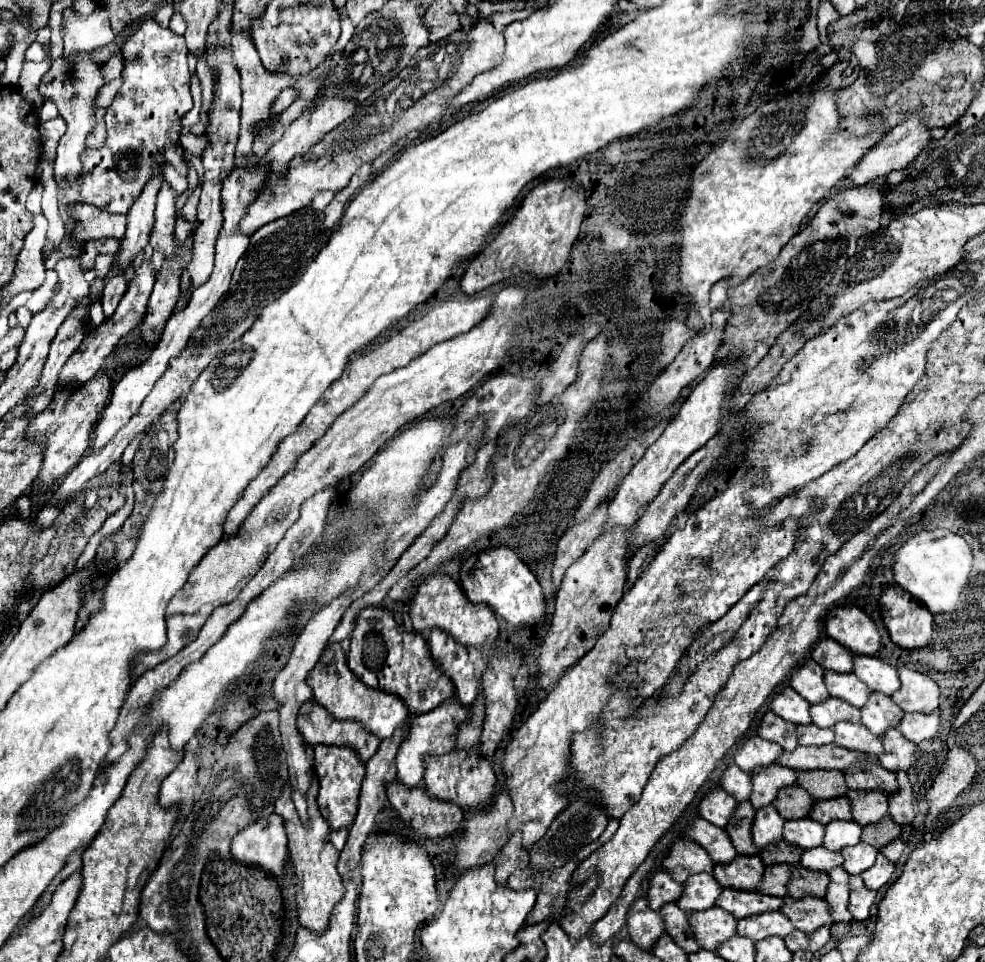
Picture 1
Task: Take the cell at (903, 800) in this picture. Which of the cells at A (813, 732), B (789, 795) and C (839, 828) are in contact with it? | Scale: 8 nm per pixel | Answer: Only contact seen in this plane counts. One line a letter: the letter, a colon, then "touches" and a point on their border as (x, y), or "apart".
A: apart
B: apart
C: apart

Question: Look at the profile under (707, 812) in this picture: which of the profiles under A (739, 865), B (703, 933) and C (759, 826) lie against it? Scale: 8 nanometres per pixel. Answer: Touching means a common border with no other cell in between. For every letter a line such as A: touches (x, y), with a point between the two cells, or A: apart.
A: apart
B: apart
C: apart

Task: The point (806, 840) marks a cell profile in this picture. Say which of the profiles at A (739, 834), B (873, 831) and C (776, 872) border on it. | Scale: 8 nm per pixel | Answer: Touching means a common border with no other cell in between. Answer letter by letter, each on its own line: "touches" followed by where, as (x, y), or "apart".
A: apart
B: apart
C: apart

